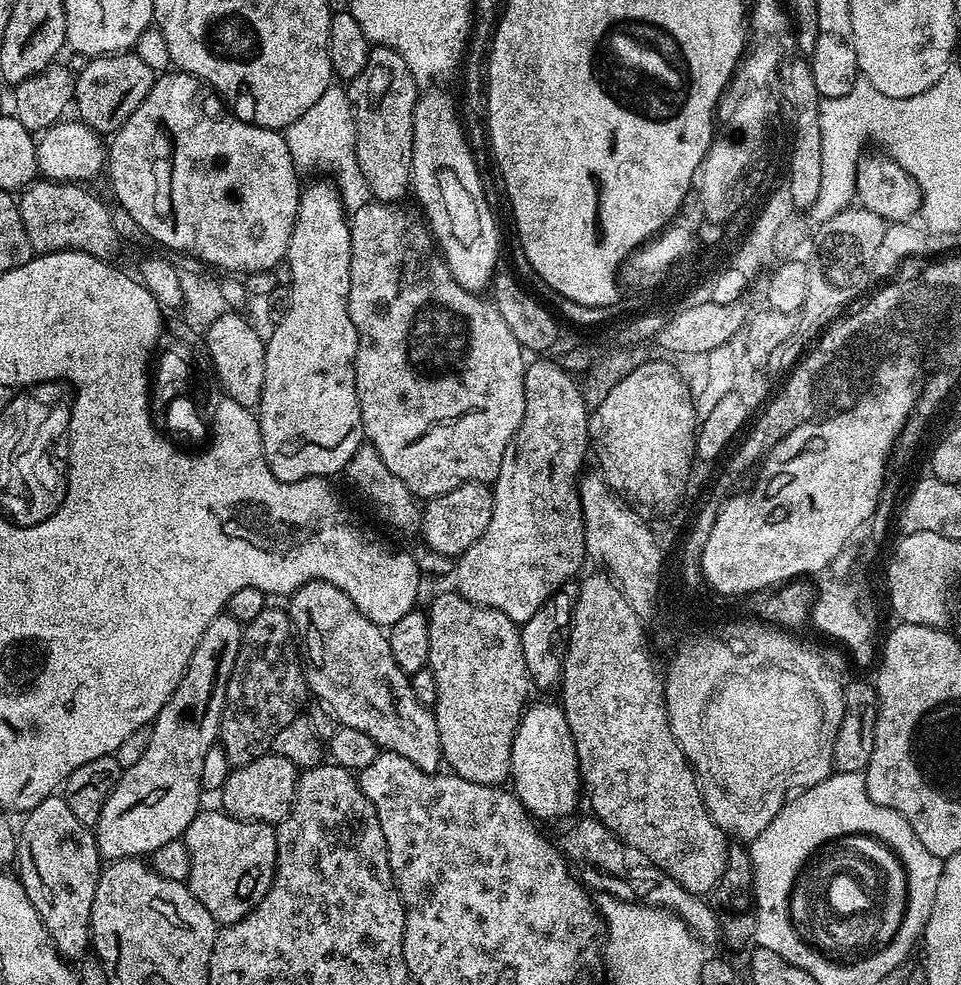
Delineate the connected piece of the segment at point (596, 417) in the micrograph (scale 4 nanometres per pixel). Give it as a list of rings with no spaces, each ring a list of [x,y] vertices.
[[[651,358],[632,370],[606,395],[599,408],[590,412],[590,448],[596,451],[600,463],[599,475],[612,487],[612,491],[628,492],[631,500],[642,502],[676,501],[679,486],[684,485],[688,461],[697,459],[696,433],[698,413],[687,384],[677,372],[677,365]]]

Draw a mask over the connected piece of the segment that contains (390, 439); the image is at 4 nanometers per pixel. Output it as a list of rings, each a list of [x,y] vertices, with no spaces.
[[[370,202],[366,206],[362,206],[358,211],[351,213],[350,227],[350,298],[348,299],[348,317],[354,322],[354,330],[358,334],[358,354],[356,355],[356,393],[358,394],[358,402],[360,403],[360,413],[362,414],[362,422],[364,423],[364,434],[367,443],[375,446],[378,454],[382,458],[382,462],[386,462],[386,470],[390,470],[390,474],[394,474],[394,478],[398,478],[412,491],[412,495],[417,498],[431,498],[434,496],[444,496],[450,490],[454,490],[463,484],[487,484],[491,485],[495,481],[498,470],[502,466],[502,458],[506,454],[506,446],[510,446],[510,442],[514,438],[514,434],[518,430],[518,426],[522,426],[522,418],[526,414],[526,390],[524,389],[524,370],[526,367],[526,349],[518,342],[518,338],[514,338],[514,333],[510,331],[510,326],[506,326],[506,322],[502,318],[502,314],[498,314],[496,305],[491,299],[485,298],[483,295],[471,292],[463,288],[454,278],[454,274],[450,274],[448,263],[444,261],[444,257],[440,254],[440,249],[436,247],[436,242],[432,238],[432,232],[428,229],[428,222],[423,215],[415,207],[407,208],[407,203],[397,202],[394,204],[382,204],[379,202]]]

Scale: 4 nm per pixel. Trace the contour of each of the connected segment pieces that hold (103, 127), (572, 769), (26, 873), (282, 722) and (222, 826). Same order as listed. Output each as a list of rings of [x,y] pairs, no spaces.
[[[127,51],[114,56],[93,56],[81,72],[75,73],[75,111],[80,111],[79,119],[95,132],[114,134],[138,110],[142,98],[150,94],[154,71],[142,57],[132,55],[136,54]]]
[[[532,702],[525,707],[512,743],[510,784],[513,784],[511,787],[520,804],[537,821],[560,820],[570,815],[579,806],[580,800],[582,804],[582,781],[576,747],[568,735],[568,723],[559,703]]]
[[[60,794],[47,796],[23,820],[16,845],[20,885],[26,890],[34,910],[38,910],[56,951],[69,962],[79,961],[90,948],[94,890],[98,890],[102,871],[96,833],[74,818]]]
[[[266,606],[253,622],[244,627],[243,642],[230,682],[224,695],[223,713],[220,715],[219,743],[226,750],[226,758],[234,766],[249,764],[271,751],[274,734],[301,713],[304,698],[308,696],[307,680],[304,678],[303,663],[294,637],[294,628],[283,609]]]
[[[201,810],[182,837],[190,854],[188,889],[210,910],[217,925],[246,918],[262,902],[276,876],[276,828],[258,820],[239,820],[223,810]]]

